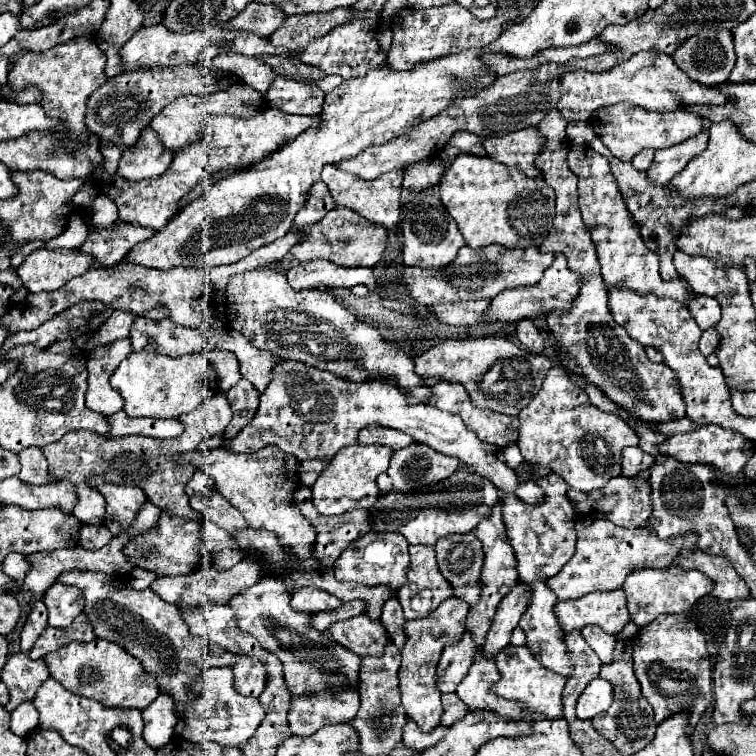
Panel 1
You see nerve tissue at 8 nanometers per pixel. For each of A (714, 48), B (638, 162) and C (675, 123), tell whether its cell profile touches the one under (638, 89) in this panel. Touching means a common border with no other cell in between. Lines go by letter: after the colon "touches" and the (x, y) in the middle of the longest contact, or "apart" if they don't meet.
A: touches (688, 76)
B: apart
C: touches (637, 105)

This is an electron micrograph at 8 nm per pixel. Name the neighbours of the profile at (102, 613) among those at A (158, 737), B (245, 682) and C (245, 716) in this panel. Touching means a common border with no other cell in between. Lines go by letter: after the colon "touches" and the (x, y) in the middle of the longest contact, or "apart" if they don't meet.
A: touches (169, 694)
B: touches (208, 649)
C: touches (189, 690)

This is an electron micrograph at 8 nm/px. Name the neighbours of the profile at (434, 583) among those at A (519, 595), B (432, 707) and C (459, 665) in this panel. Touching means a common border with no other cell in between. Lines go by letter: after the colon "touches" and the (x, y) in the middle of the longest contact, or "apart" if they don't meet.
A: apart
B: touches (431, 612)
C: apart

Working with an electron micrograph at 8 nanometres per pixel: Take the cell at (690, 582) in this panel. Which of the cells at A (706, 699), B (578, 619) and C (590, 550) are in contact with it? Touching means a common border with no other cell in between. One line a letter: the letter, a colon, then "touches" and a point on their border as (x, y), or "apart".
A: touches (661, 614)
B: touches (626, 605)
C: touches (646, 568)

